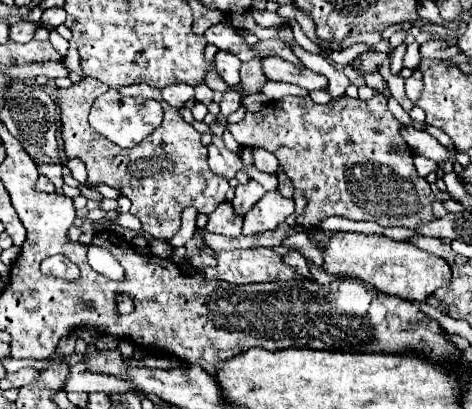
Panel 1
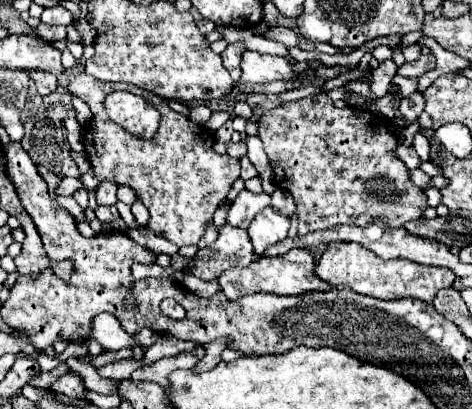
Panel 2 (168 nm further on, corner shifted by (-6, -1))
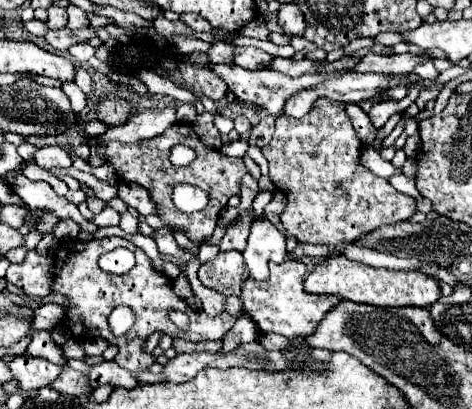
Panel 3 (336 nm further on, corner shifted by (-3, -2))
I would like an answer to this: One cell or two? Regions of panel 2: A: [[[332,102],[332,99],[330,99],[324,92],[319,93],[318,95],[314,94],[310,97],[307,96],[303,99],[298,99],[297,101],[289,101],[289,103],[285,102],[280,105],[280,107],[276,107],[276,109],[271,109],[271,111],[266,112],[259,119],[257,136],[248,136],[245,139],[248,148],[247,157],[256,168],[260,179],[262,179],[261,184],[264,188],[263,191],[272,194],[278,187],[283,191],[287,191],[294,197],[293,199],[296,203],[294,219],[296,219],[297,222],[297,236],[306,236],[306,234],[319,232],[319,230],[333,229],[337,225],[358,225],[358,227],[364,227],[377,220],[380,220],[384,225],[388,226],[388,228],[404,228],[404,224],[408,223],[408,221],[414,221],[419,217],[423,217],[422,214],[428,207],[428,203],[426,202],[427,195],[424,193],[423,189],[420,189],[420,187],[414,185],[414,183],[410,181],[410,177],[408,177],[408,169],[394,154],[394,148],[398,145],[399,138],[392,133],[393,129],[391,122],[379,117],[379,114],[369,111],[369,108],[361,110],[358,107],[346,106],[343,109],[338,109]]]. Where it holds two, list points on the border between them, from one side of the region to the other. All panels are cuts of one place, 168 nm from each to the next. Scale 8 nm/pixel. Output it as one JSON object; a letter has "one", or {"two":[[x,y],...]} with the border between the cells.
{"A":{"two":[[257,135],[273,171],[276,187]]}}

